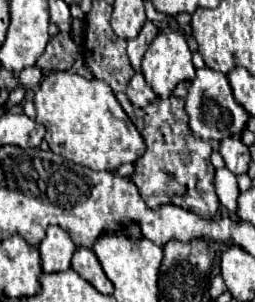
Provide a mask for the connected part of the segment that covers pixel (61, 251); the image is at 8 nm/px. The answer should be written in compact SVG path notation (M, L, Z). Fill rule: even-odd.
M52 225L38 249L44 273L58 273L70 269L70 259L76 251L76 245L72 243L70 235L64 229Z

